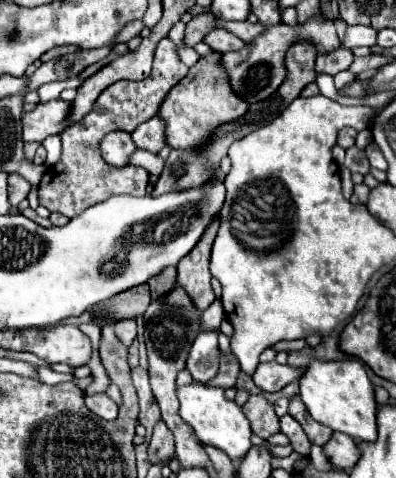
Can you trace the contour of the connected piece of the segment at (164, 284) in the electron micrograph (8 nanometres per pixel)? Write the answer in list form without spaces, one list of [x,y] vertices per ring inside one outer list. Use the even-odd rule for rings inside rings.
[[[176,267],[164,269],[160,275],[152,277],[148,281],[148,285],[150,285],[150,291],[152,291],[152,299],[166,295],[166,291],[172,291],[172,287],[176,287]]]

